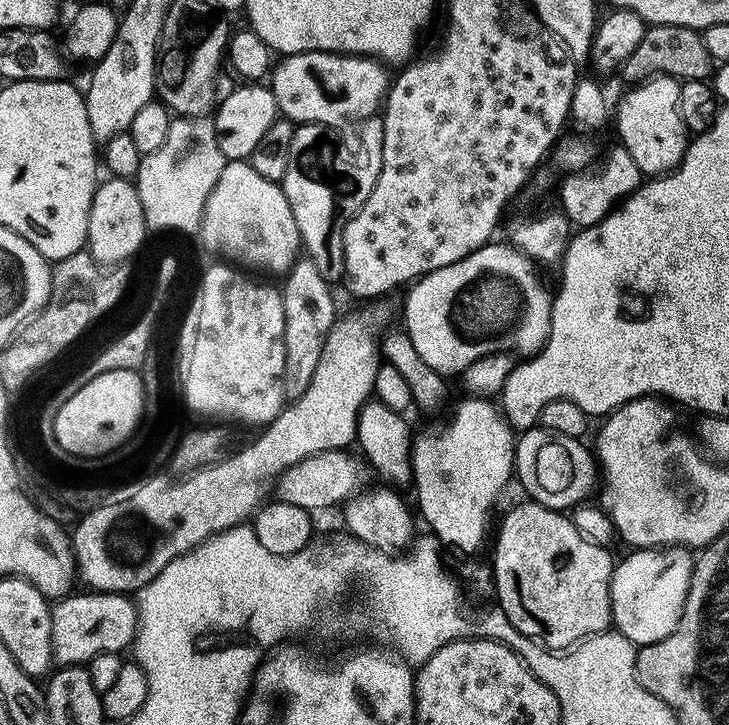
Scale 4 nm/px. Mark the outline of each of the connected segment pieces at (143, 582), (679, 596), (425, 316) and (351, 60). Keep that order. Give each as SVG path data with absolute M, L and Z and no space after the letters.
M341 315L326 338L326 346L322 348L322 358L318 358L310 390L306 390L302 398L281 408L257 440L255 437L240 452L224 457L217 464L208 464L196 472L189 472L183 478L173 479L168 485L164 480L149 485L140 482L125 500L108 500L85 511L79 517L81 520L77 522L76 529L70 532L79 579L85 580L89 589L98 592L135 593L146 587L159 572L166 570L174 558L197 548L204 540L228 528L245 523L265 503L264 495L273 491L273 481L287 468L319 452L335 448L347 449L357 439L359 412L373 395L372 387L382 363L381 336L382 327L378 317Z
M683 546L637 548L612 569L610 602L612 624L631 644L653 644L669 636L682 618L686 594L692 581L694 556Z
M496 243L484 244L474 250L474 254L421 276L407 289L403 327L426 366L445 378L464 372L470 362L478 362L478 358L491 352L506 352L517 357L520 355L520 358L535 356L548 340L554 296L551 291L548 293L540 277L541 269L536 261L519 252L511 243Z
M303 52L275 61L270 87L279 115L301 124L323 124L329 130L343 124L373 119L388 95L390 72L381 61L370 56L349 56L338 52Z

